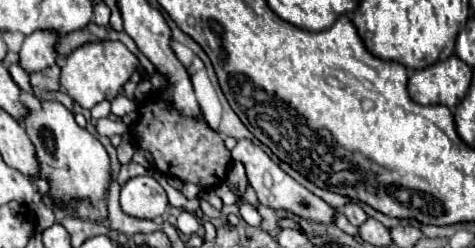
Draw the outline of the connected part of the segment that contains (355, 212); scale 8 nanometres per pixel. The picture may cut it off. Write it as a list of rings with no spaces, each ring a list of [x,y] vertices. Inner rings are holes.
[[[346,204],[344,206],[344,216],[354,224],[354,226],[360,226],[360,224],[364,224],[364,220],[368,220],[368,216],[366,216],[366,212],[358,206],[358,204]]]

